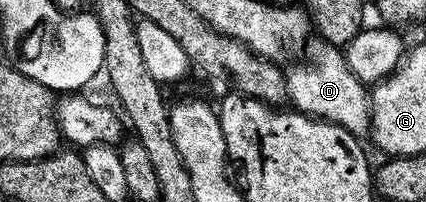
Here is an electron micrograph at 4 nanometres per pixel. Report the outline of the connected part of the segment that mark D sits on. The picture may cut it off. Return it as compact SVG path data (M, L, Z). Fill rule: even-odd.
M312 42L307 45L305 55L310 60L291 63L290 68L285 69L289 103L294 103L291 105L297 111L308 116L344 126L344 130L356 138L365 137L370 131L370 92L367 85L350 72L345 55L331 44Z

